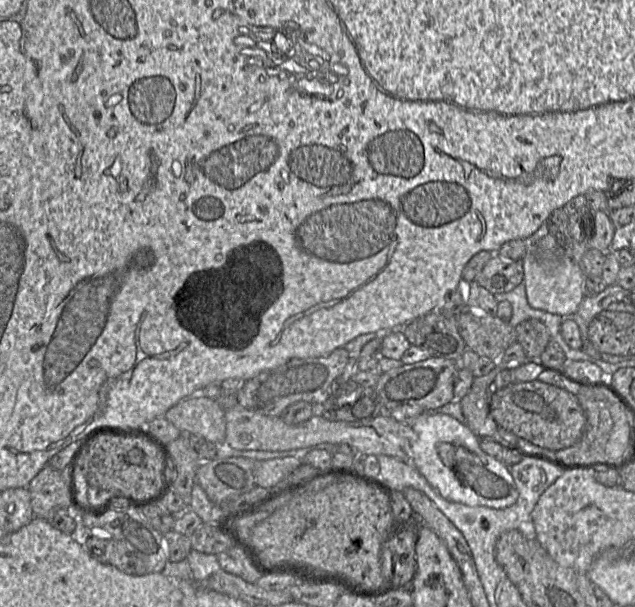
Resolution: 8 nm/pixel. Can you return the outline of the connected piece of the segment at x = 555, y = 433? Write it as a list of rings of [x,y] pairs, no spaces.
[[[538,379],[509,384],[494,392],[490,399],[490,413],[498,426],[552,451],[576,444],[582,438],[587,422],[576,395]]]

